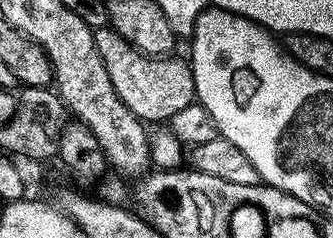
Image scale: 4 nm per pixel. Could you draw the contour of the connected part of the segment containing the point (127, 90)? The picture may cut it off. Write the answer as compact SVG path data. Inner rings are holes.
M108 27L94 29L95 48L99 51L99 59L103 59L103 67L107 67L107 75L111 75L111 87L115 87L115 95L127 103L127 111L131 111L140 121L168 122L176 112L183 110L195 101L195 83L193 70L188 64L176 61L176 56L148 57L138 49L133 49L114 29Z

